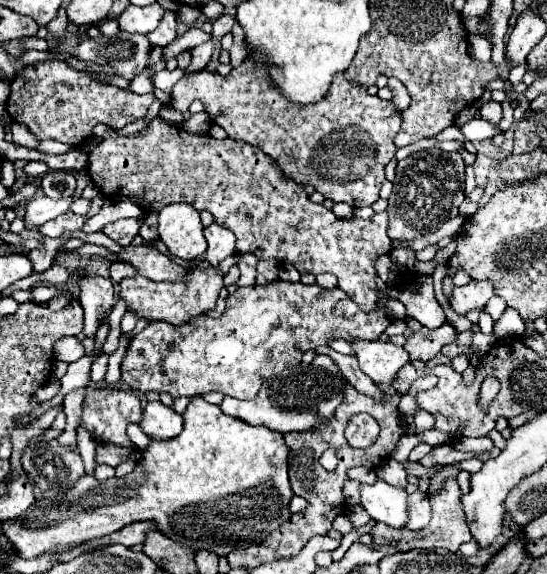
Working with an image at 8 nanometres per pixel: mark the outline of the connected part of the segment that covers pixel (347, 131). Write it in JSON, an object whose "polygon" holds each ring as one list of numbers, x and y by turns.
{"polygon":[[243,61,237,69,231,69,229,75,211,73,207,69,201,69,197,73,185,75,171,93,171,107,179,113,187,113,189,105,193,101,201,101,205,105,205,111,209,113,211,121,215,121,219,127,223,127,231,139,243,139,251,145,257,145,273,157,273,161,281,167,285,177,293,179,295,183,311,183,325,199,331,201,343,201,351,207,369,207,379,199,379,189,385,181,385,165,395,157,397,147,393,143,399,125,401,115,395,109,391,101,383,101,379,97,371,97,367,93,367,87,353,85,345,79,345,73,337,73,333,79,333,85,329,87,329,93,313,105,293,105,291,101,285,101,277,89,265,81,265,61]]}

